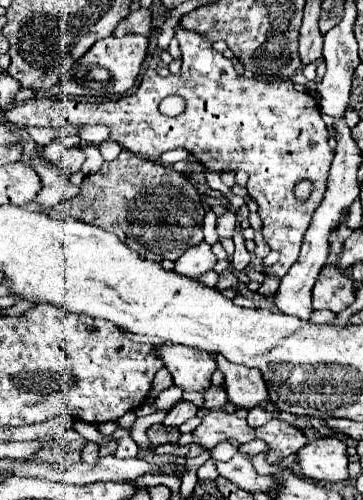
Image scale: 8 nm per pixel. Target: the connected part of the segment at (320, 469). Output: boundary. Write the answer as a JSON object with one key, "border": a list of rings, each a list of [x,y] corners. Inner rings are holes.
{"border":[[[321,436],[311,440],[303,450],[297,452],[297,462],[303,476],[323,482],[347,480],[347,454],[345,442],[337,436]]]}

